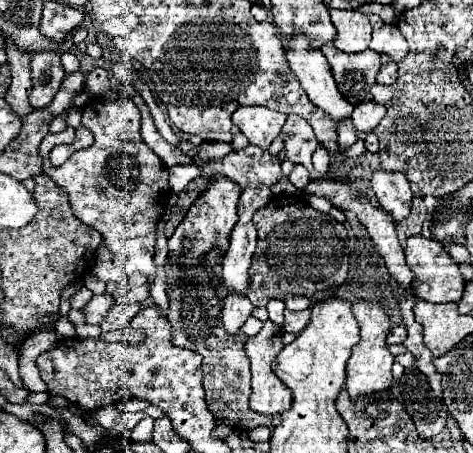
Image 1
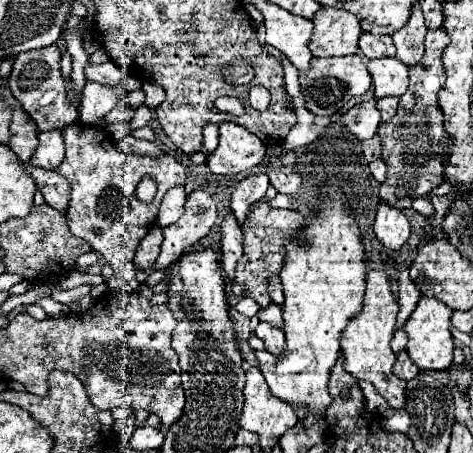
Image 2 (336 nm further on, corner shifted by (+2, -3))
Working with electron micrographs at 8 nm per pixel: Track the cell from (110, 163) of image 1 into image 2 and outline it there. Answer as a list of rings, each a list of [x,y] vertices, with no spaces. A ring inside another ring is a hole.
[[[74,123],[64,127],[62,135],[66,159],[62,167],[58,167],[58,173],[64,175],[72,185],[70,207],[66,213],[68,227],[76,237],[86,239],[92,249],[98,251],[108,265],[112,265],[114,275],[107,280],[109,292],[137,291],[136,267],[132,263],[134,253],[154,225],[164,193],[176,185],[186,185],[186,169],[172,155],[164,155],[160,159],[126,155],[114,145],[114,139],[104,129],[94,125]],[[150,173],[154,173],[158,193],[154,201],[146,205],[134,197],[134,191]]]

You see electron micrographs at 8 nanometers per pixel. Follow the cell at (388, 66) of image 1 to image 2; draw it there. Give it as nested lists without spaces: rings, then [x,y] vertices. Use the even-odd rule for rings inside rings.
[[[380,99],[378,101],[378,109],[382,113],[382,123],[386,123],[388,119],[392,119],[396,115],[398,109],[398,99]]]

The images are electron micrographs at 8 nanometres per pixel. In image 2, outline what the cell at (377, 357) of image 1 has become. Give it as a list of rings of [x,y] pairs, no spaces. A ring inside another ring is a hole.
[[[370,271],[366,277],[366,295],[364,295],[362,311],[354,315],[350,323],[344,327],[340,345],[344,353],[344,369],[356,379],[370,381],[392,409],[402,409],[406,403],[406,381],[398,379],[392,373],[396,355],[390,349],[390,339],[396,331],[396,315],[398,315],[398,307],[386,273]]]

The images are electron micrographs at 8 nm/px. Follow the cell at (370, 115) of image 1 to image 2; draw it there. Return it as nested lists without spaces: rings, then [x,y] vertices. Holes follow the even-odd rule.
[[[362,101],[348,109],[348,113],[342,117],[344,125],[350,133],[354,133],[358,139],[372,139],[378,125],[380,125],[380,111],[376,109],[376,101]]]

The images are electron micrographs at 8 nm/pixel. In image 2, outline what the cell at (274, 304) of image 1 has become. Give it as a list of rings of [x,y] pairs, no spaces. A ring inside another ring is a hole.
[[[270,303],[268,307],[258,311],[258,319],[266,321],[266,323],[270,323],[274,327],[282,327],[282,309],[276,303]]]

